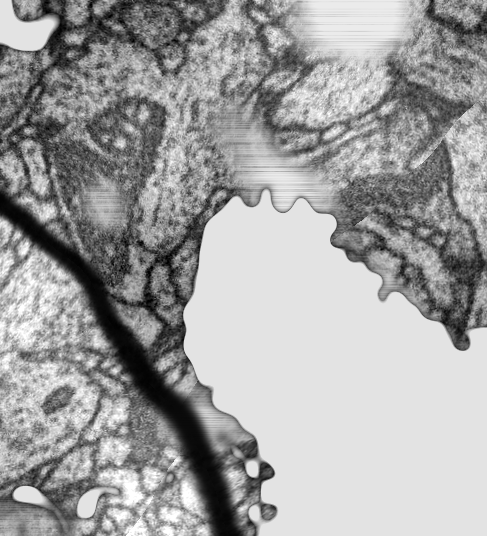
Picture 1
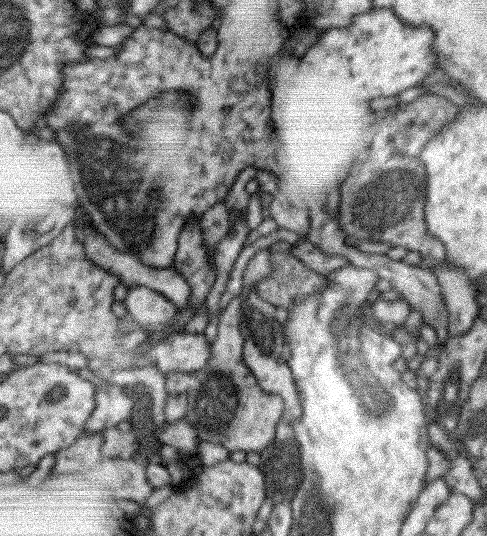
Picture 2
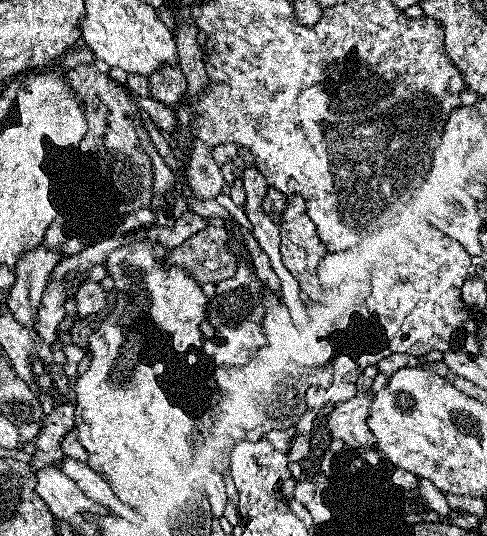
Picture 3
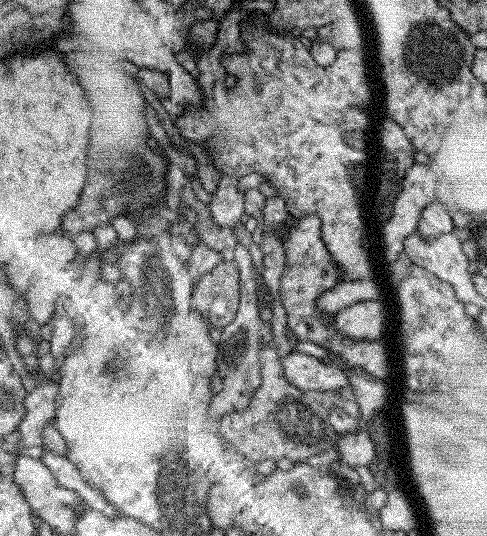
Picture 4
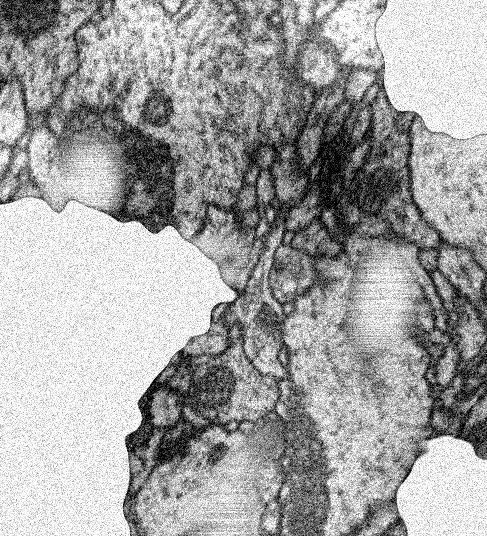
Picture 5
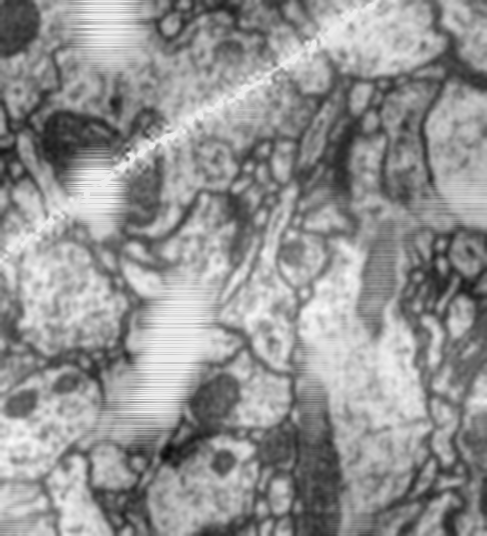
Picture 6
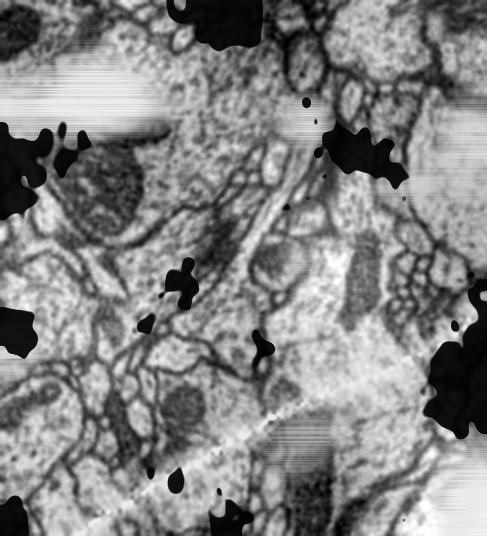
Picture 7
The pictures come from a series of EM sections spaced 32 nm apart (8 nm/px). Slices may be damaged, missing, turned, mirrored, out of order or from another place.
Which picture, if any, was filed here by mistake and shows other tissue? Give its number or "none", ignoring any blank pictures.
none

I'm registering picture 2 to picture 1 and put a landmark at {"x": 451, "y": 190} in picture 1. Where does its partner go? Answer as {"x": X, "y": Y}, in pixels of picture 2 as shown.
{"x": 426, "y": 216}

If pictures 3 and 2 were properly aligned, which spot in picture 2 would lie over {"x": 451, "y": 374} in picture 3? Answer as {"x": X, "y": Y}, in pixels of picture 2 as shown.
{"x": 3, "y": 375}

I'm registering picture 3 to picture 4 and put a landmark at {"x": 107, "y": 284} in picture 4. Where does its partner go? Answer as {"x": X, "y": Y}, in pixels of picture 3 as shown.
{"x": 91, "y": 284}

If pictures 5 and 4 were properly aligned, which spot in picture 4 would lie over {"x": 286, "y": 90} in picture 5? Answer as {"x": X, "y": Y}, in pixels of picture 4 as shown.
{"x": 230, "y": 138}

